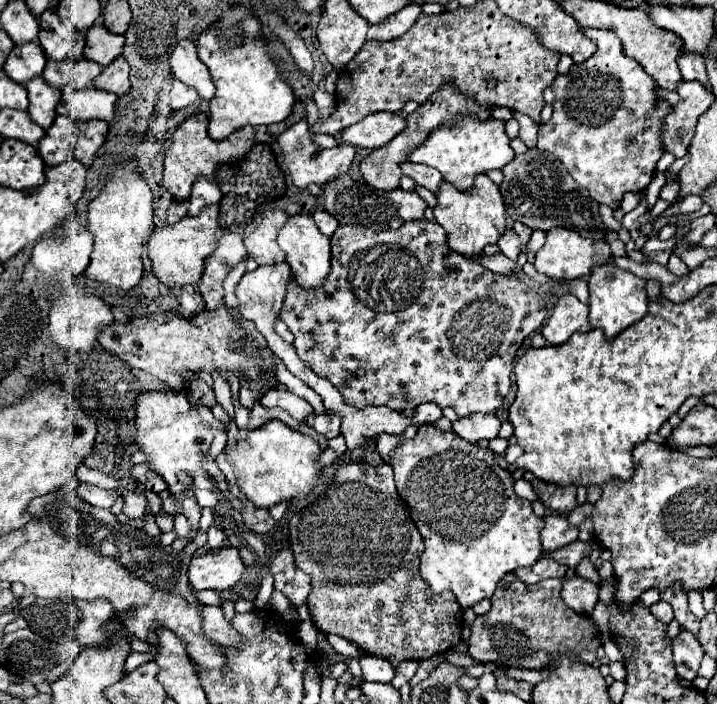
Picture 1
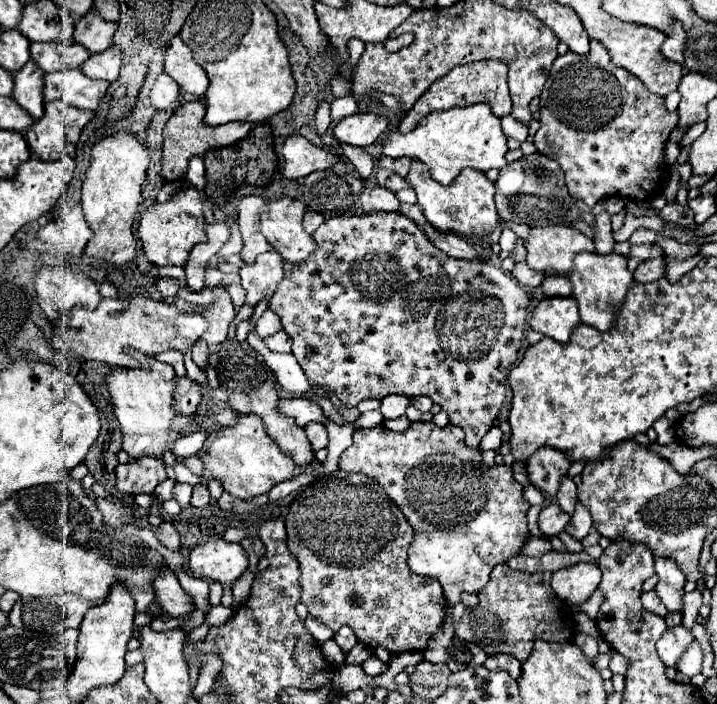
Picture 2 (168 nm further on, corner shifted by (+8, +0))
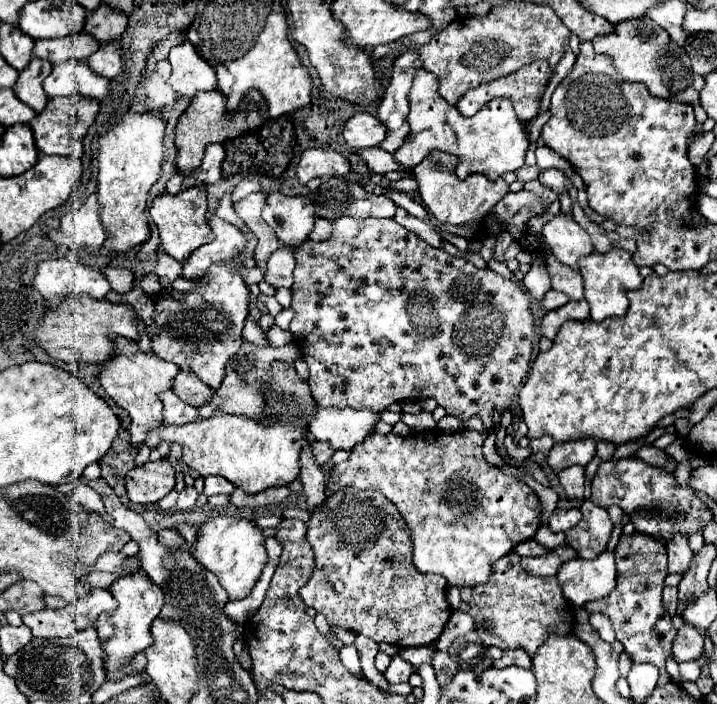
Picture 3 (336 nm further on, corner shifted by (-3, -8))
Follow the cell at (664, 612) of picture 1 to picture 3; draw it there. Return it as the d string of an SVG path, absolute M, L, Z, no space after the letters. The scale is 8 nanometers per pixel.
M665 586L663 588L663 606L665 606L665 610L671 614L671 616L675 616L677 614L677 592L679 592L679 588L677 586Z

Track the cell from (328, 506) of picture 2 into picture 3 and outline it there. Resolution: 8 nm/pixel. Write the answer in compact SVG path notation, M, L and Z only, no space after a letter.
M343 488L329 494L327 504L311 514L307 540L315 552L315 570L311 580L299 590L299 596L305 606L313 606L323 614L331 626L341 626L375 642L389 642L399 648L429 646L441 636L451 616L451 606L445 598L447 580L437 574L421 574L413 566L409 530L399 518L397 508L381 492Z

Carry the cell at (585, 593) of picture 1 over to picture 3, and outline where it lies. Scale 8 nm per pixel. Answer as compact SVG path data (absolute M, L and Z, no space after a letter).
M603 550L593 560L573 558L557 570L557 580L563 596L577 608L585 602L609 596L615 588L615 560L611 550Z

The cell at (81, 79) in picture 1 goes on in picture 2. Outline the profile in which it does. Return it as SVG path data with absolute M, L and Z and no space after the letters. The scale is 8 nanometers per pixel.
M32 44L30 54L46 74L58 72L62 68L80 68L90 56L90 52L80 44Z

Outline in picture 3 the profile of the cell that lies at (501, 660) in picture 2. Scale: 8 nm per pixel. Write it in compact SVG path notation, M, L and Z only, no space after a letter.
M517 648L517 650L505 650L503 656L493 662L495 668L507 668L511 664L521 666L521 668L531 668L531 656L525 650Z

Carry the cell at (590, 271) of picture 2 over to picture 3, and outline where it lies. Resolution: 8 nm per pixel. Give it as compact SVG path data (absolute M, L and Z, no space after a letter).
M611 250L605 254L593 252L589 256L583 256L579 260L579 272L585 280L585 300L591 306L591 320L595 322L601 322L613 316L623 316L629 306L629 300L625 296L627 290L637 290L643 282L639 268L633 264L631 252L627 250Z

